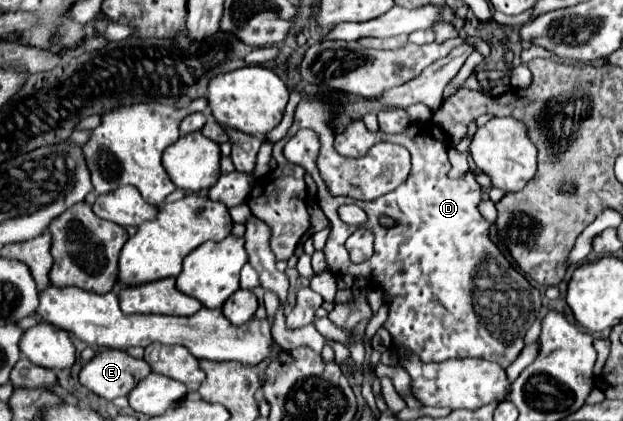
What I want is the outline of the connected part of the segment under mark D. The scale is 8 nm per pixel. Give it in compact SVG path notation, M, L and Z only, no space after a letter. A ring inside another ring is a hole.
M357 120L345 132L339 132L335 136L335 150L343 156L357 158L357 156L363 156L369 146L373 146L375 142L381 142L381 140L391 140L391 142L405 146L411 152L413 168L409 172L407 182L403 182L391 194L385 194L383 198L377 198L371 202L359 202L359 200L353 200L347 196L327 194L327 186L325 186L325 182L321 182L319 170L315 168L317 154L319 154L319 138L315 136L313 130L299 130L285 144L285 158L289 162L305 168L305 172L309 172L319 186L317 202L331 222L331 234L329 234L329 240L325 244L325 258L327 258L331 272L337 276L351 274L355 278L367 278L369 282L375 282L377 286L381 286L385 290L385 300L387 298L391 300L389 320L383 324L383 328L389 330L389 334L397 346L403 346L407 352L417 354L423 362L437 362L437 360L443 362L449 358L473 356L473 358L483 358L483 360L495 362L501 368L507 368L523 350L527 328L535 322L535 318L541 312L541 294L535 286L529 284L529 280L523 274L519 274L511 266L511 262L501 254L501 250L489 240L489 226L491 224L485 222L481 218L481 214L477 212L477 204L481 202L481 196L479 196L481 188L475 182L475 174L469 170L463 180L451 180L447 176L451 170L451 162L447 158L447 142L449 140L447 140L445 130L441 130L433 122L415 122L403 134L385 134L381 130L377 134L371 134L365 128L365 124L361 120ZM343 204L361 206L367 214L367 222L363 226L375 234L375 254L361 264L351 262L349 254L345 250L345 240L359 226L349 226L339 218L337 210ZM381 214L395 218L399 224L395 228L389 228L389 230L383 228L379 224ZM475 302L493 302L493 304L499 302L497 304L499 310L491 310L487 316L485 310L481 314L481 308L477 308Z

